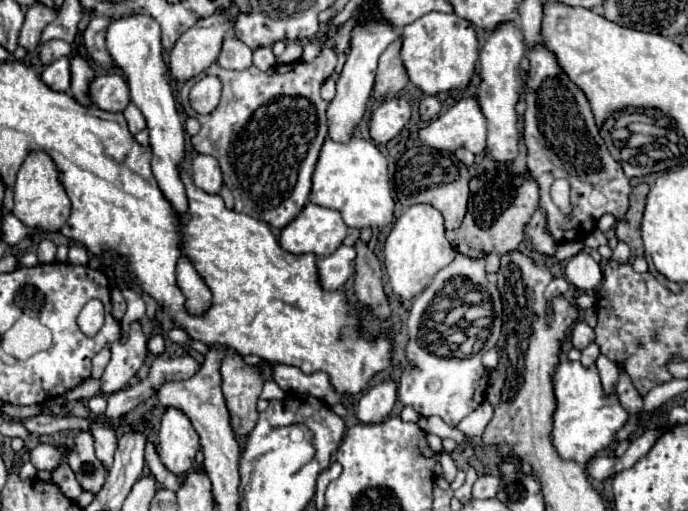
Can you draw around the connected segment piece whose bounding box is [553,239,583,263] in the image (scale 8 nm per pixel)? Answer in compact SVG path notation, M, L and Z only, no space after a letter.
M579 239L579 241L569 241L569 243L561 243L559 245L559 249L557 249L557 253L553 255L559 263L563 263L563 261L567 261L569 257L573 257L575 253L579 253L583 249L583 239Z

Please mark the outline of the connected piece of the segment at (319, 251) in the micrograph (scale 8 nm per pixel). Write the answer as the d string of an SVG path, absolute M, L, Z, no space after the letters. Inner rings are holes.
M307 203L305 209L281 231L281 247L293 255L333 255L347 235L347 225L337 209Z

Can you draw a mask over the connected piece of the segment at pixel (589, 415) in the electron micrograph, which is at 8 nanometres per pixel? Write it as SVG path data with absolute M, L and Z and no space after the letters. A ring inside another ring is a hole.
M563 361L553 373L553 395L557 401L553 413L551 443L561 459L573 459L585 465L595 453L615 443L615 433L627 421L627 411L619 405L617 397L603 397L597 367L585 369L579 361Z

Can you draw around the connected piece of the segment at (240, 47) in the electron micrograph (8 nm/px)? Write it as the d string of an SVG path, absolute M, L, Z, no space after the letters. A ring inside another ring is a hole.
M227 37L221 45L217 65L223 67L223 69L243 71L243 69L251 67L251 49L247 45L243 45L241 41L237 41L233 37Z

